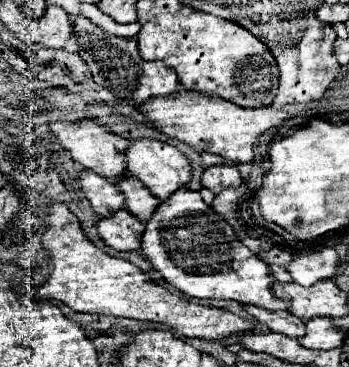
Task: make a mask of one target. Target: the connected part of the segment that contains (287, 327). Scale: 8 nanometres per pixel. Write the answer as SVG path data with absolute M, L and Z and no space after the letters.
M247 307L247 311L261 323L265 325L269 331L275 331L275 333L285 333L285 335L291 335L295 339L303 337L305 335L305 321L295 317L293 313L289 311L267 311L267 309L261 309L261 307Z

